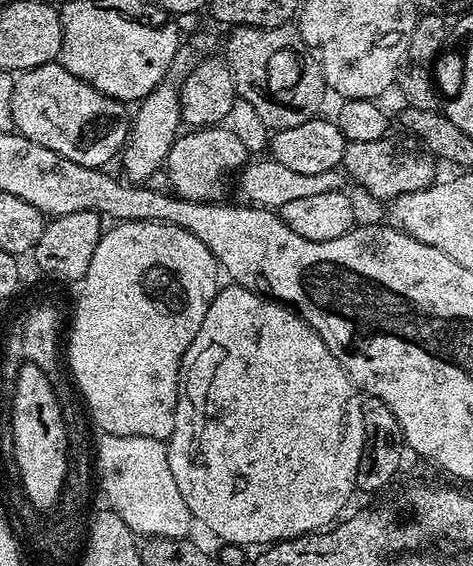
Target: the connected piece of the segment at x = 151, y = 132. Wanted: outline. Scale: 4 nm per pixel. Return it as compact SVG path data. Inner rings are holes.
M203 34L187 37L186 42L181 43L176 51L176 57L172 63L171 78L166 78L149 96L139 101L140 108L130 120L128 140L122 149L122 161L124 160L123 175L132 182L148 182L156 171L161 171L162 165L167 161L168 151L172 148L178 133L182 128L180 114L180 90L177 82L184 79L194 67L194 62L199 62L213 51L212 44Z

